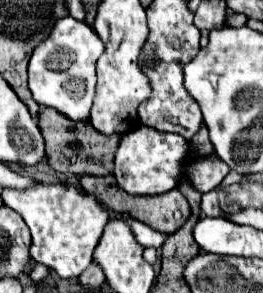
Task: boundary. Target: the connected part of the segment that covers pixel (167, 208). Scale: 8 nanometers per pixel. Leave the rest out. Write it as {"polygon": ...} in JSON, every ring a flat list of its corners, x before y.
{"polygon":[[83,176,83,178,79,178,79,184,87,192,93,192,113,212,119,212,119,214,131,216,135,220,141,220,147,226,151,226,151,228,155,228,155,230,159,230,163,234,177,232,185,224,185,220,191,216,189,202,177,188,173,188,173,190,169,190,165,194,159,194,159,196,131,196,125,190,117,188,117,184,113,180,109,182,109,178,113,178,113,176,105,176,105,178,101,178,101,176]]}

